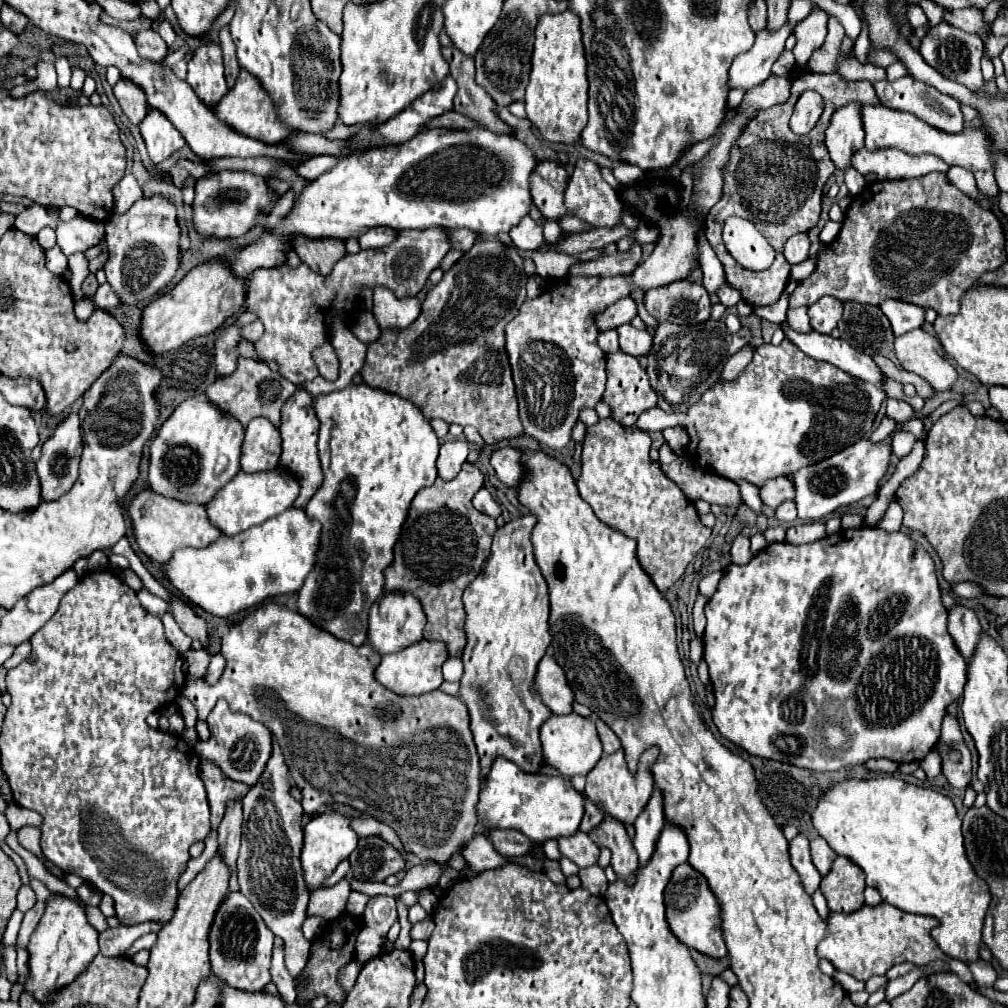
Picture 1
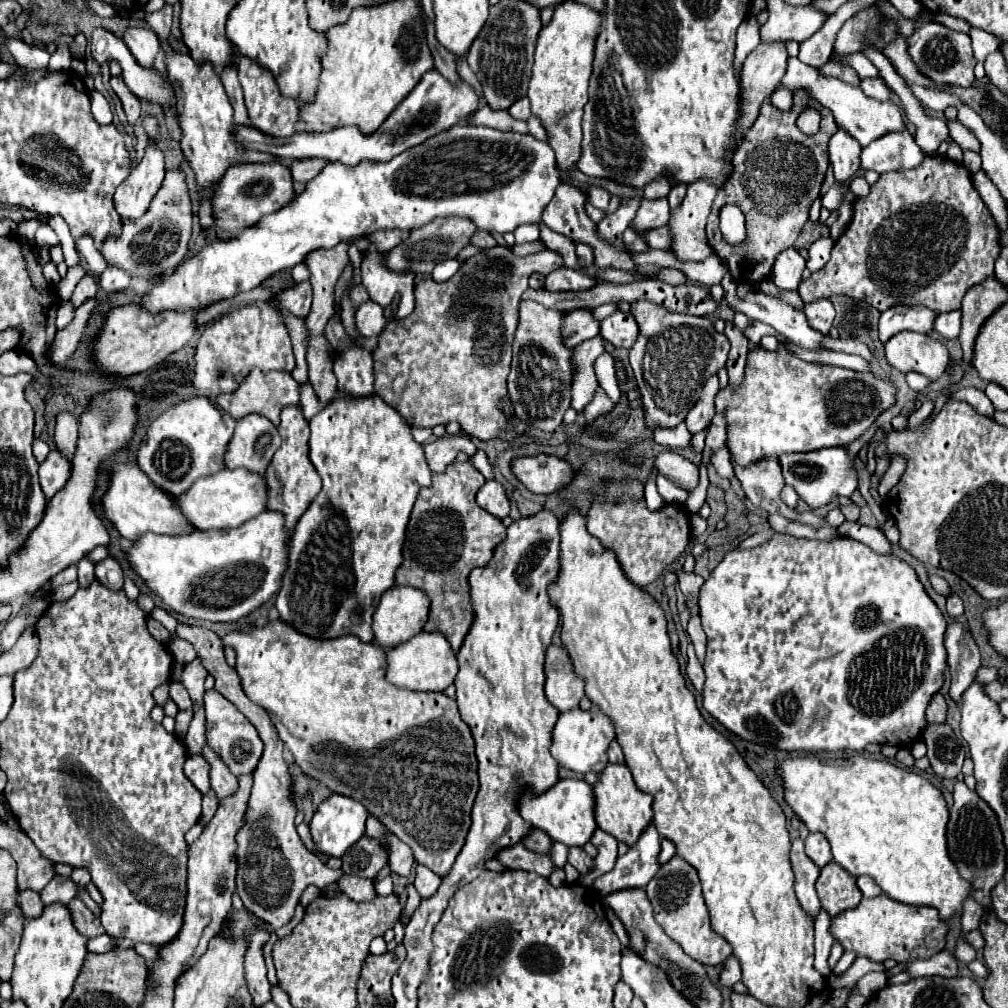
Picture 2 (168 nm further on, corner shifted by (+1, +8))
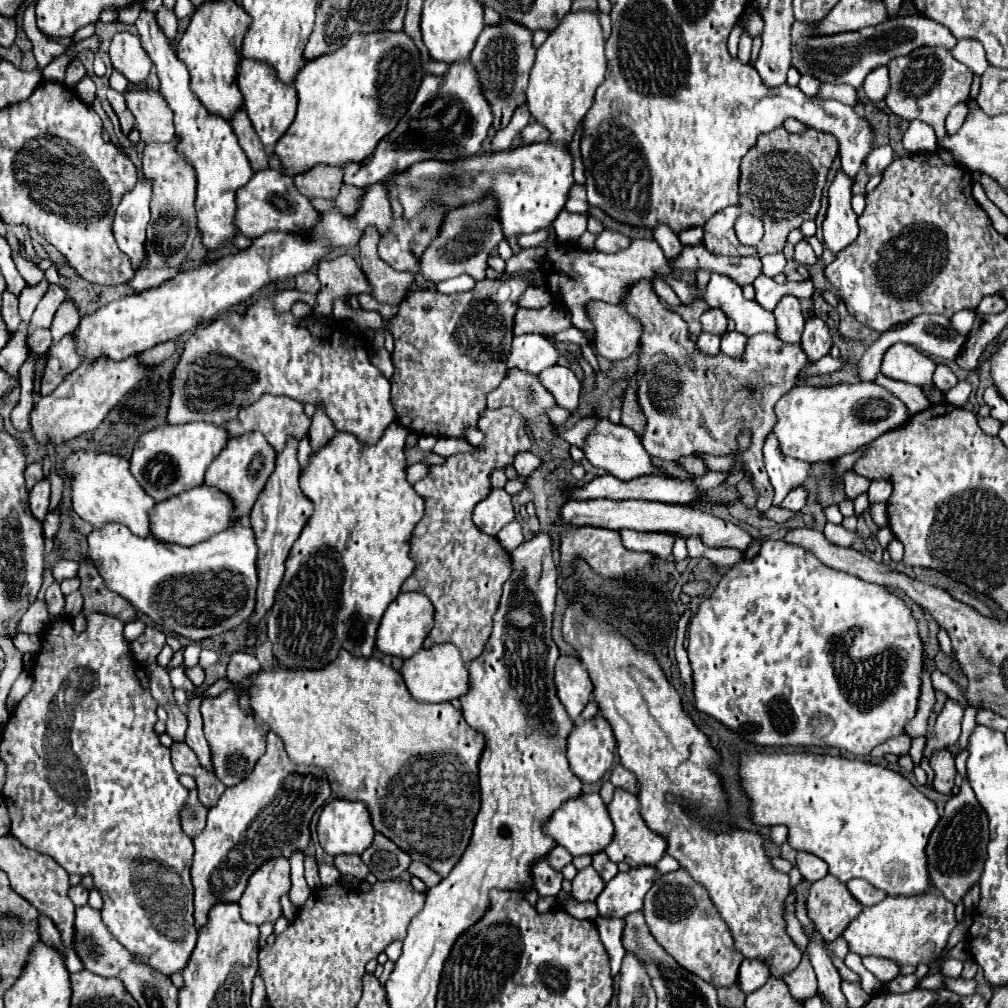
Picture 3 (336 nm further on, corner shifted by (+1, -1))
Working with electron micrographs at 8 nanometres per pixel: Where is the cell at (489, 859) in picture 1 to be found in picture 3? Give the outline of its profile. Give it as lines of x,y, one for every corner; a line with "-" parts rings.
545,858
537,860
531,866
531,880
533,880
533,888
539,892
539,896
557,896
561,890
561,882
563,876
561,872
553,870

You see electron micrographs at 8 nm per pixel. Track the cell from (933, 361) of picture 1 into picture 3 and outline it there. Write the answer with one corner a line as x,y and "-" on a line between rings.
899,342
899,344
893,344
885,352
883,364
881,364
881,374
885,374
887,378
893,378
893,380
907,382
907,384
929,386
933,380
935,368
937,368
937,364
929,356
925,356
911,344

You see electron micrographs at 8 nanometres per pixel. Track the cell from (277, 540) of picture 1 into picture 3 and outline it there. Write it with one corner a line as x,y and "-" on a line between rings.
107,524
101,530
93,530
87,536
89,542
89,558
99,568
105,584
127,598
139,612
147,614
159,630
165,634
179,634
191,640
203,640
217,636
225,630
237,628
245,622
255,610
255,592
257,592
257,540
249,526
233,524
225,532
199,542
195,546
181,546
157,540
153,536
139,538
129,528
121,524

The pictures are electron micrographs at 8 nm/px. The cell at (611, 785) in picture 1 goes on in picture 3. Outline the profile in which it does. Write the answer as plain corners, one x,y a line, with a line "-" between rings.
615,788
615,796
613,800
607,804
607,810
609,810
609,816
611,816
611,822
615,826
615,836
611,840
611,844
605,848
605,852
609,854
609,858
613,862
627,862
629,866
641,866
641,864
651,864
655,866
661,856
665,854
665,840
653,832
645,820
641,818
639,814
639,800
635,794
623,790
623,788

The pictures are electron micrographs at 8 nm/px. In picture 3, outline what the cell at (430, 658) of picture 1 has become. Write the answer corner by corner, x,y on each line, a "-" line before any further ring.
435,644
431,648
419,650
411,658
405,658
401,676
407,684
407,690
413,698
417,698
417,702
449,702
469,690
469,672
453,644

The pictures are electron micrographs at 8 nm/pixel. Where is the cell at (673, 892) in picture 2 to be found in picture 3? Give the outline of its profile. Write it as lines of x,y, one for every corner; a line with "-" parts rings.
679,868
669,874
661,874
653,888
645,896
643,914
649,930
657,942
689,972
701,976
713,986
733,986
737,980
737,968
743,956
733,948
729,940
729,928
725,928
721,916
713,908
709,894
697,884
687,870

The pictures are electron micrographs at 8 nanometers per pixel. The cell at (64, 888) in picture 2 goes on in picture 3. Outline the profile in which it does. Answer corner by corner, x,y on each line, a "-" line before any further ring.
79,884
79,886
71,886
69,888
69,898
71,898
71,902
75,904
75,906
85,906
87,904
87,890

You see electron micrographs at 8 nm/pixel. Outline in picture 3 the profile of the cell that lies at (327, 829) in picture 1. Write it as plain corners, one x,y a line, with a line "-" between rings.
339,798
321,810
317,832
321,848
331,856
363,854
375,834
365,804

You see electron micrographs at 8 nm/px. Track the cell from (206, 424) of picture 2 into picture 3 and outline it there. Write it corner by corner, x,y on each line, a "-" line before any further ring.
189,422
189,424
165,424
145,432
131,454
131,472
141,484
141,488
157,502
169,500
185,490
205,484
205,472
215,456
227,444
227,430
209,422

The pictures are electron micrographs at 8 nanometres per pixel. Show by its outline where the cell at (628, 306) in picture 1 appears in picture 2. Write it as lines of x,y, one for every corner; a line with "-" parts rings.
577,309
565,315
561,323
561,337
565,347
575,349
577,343
583,343
599,333
599,321
593,319
591,311
587,309

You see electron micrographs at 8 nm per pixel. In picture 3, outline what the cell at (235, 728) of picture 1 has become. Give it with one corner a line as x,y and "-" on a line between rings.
225,690
217,698
207,698
201,702
201,714
203,714
203,726
205,726
205,738
211,746
211,758
215,766
217,778
225,786
235,786
243,778
247,778
257,760
265,754
265,732
267,728
263,724
257,724
253,716
247,716
239,704
235,690

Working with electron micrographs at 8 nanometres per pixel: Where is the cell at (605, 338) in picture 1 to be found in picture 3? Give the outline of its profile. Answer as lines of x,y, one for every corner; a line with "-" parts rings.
553,366
547,368
541,374
541,382
557,396
557,404
573,412
579,406
579,394
581,394
581,382
577,374
567,366

